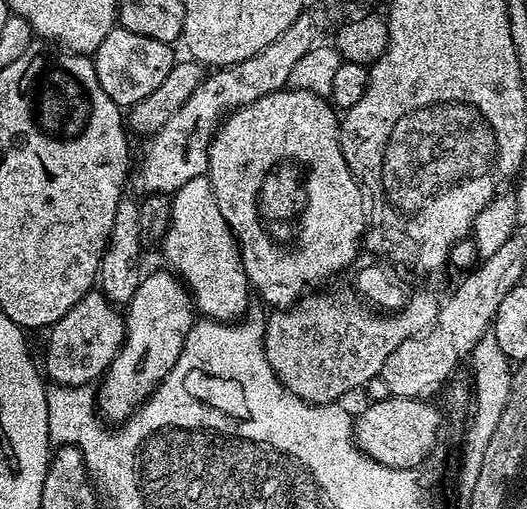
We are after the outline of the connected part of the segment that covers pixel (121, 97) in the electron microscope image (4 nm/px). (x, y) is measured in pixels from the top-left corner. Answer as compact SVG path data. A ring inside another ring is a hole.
M121 28L110 30L108 36L104 36L104 44L92 55L96 76L100 76L100 88L108 92L118 107L134 106L163 84L176 61L176 55L170 50L173 50L171 43L148 40L148 36L136 36L136 32Z

